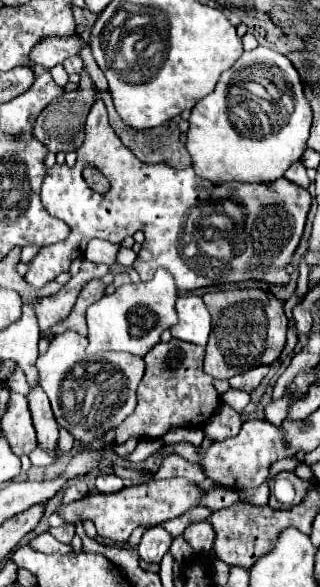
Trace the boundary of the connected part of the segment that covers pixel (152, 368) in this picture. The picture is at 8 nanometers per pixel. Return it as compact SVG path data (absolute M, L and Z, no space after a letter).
M170 339L168 343L158 343L146 357L146 373L138 385L138 405L132 415L116 427L116 443L124 443L130 437L138 439L158 439L170 427L200 427L218 409L220 399L212 387L212 377L202 369L204 347L194 343L184 343L180 339Z

